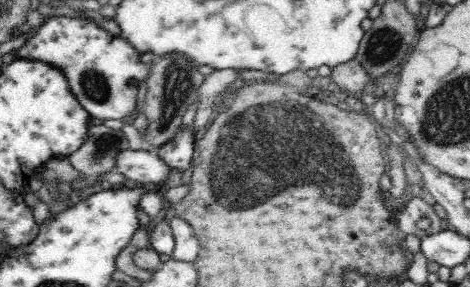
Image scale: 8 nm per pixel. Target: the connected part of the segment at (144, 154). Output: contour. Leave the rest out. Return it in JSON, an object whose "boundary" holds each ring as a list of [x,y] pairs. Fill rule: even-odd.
{"boundary":[[[128,148],[115,156],[113,172],[123,174],[128,180],[135,180],[138,185],[158,186],[167,180],[171,170],[155,151]]]}

